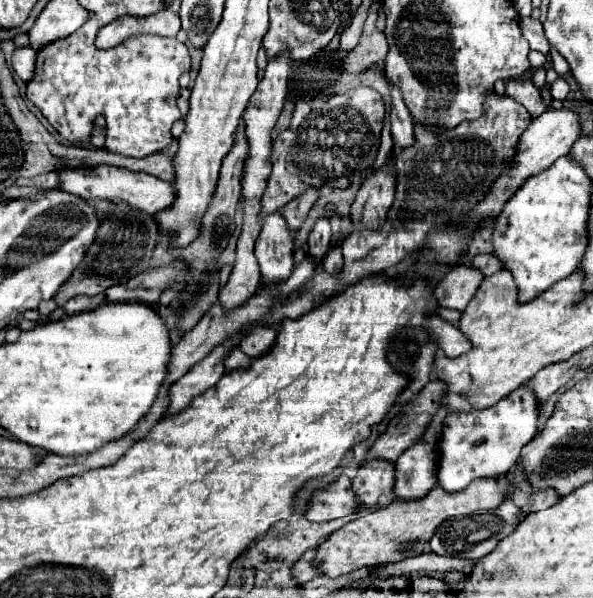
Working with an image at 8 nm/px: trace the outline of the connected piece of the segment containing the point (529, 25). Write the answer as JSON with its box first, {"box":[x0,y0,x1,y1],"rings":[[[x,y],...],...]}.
{"box":[520,16,550,55],"rings":[[[530,16],[520,19],[520,28],[523,37],[530,43],[530,49],[536,49],[544,55],[548,55],[550,43],[545,37],[543,25],[539,20],[532,19]]]}

